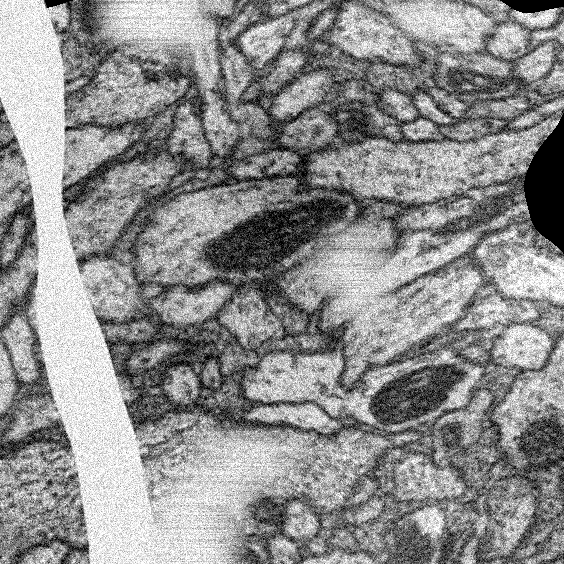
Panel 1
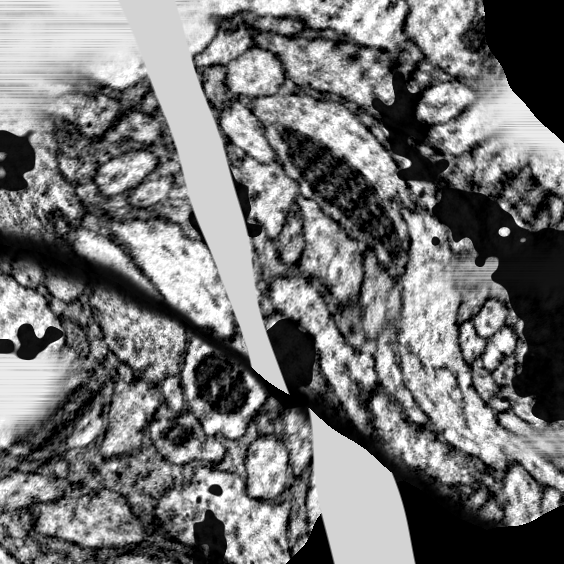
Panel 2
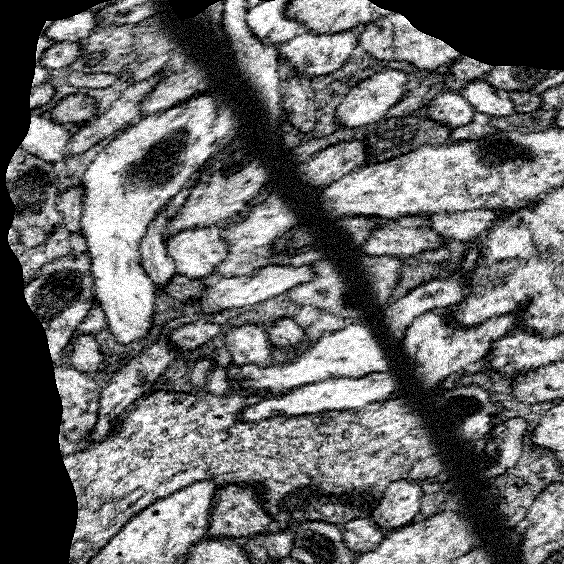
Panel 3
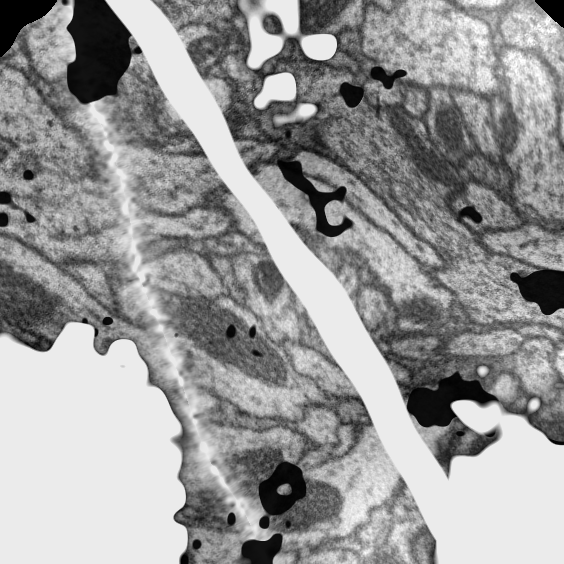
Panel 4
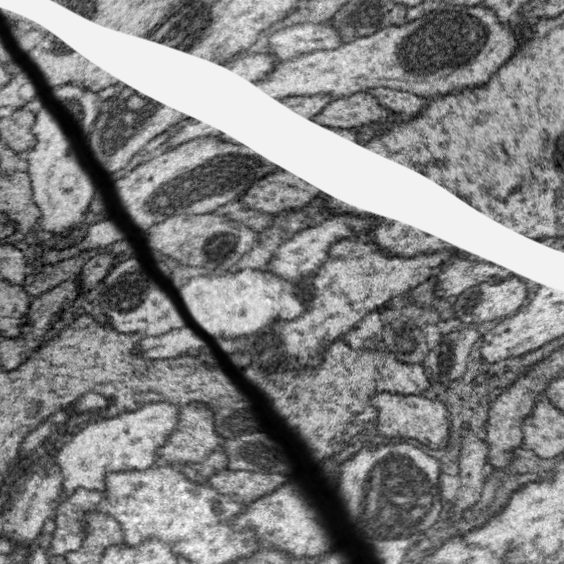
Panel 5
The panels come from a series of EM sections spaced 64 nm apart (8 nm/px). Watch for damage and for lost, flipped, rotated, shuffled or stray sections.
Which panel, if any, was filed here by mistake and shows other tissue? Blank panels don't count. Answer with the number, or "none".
none

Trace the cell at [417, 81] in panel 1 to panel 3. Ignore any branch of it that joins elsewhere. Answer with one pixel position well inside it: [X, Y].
[472, 68]

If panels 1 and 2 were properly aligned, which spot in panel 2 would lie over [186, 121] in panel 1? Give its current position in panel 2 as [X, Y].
[442, 100]

